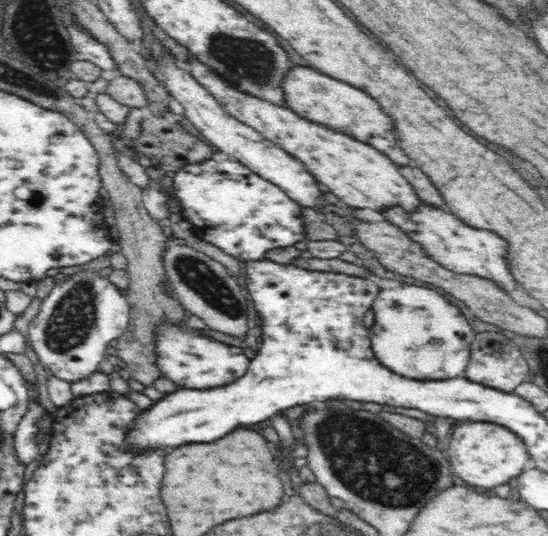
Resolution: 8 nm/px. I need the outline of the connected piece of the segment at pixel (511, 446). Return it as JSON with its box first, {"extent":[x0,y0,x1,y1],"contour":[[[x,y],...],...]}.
{"extent":[449,424,529,494],"contour":[[[463,424],[455,428],[449,444],[449,462],[451,470],[469,486],[483,488],[487,494],[493,494],[497,486],[509,484],[513,478],[523,474],[525,462],[529,460],[527,446],[519,436],[501,428],[501,424]]]}

